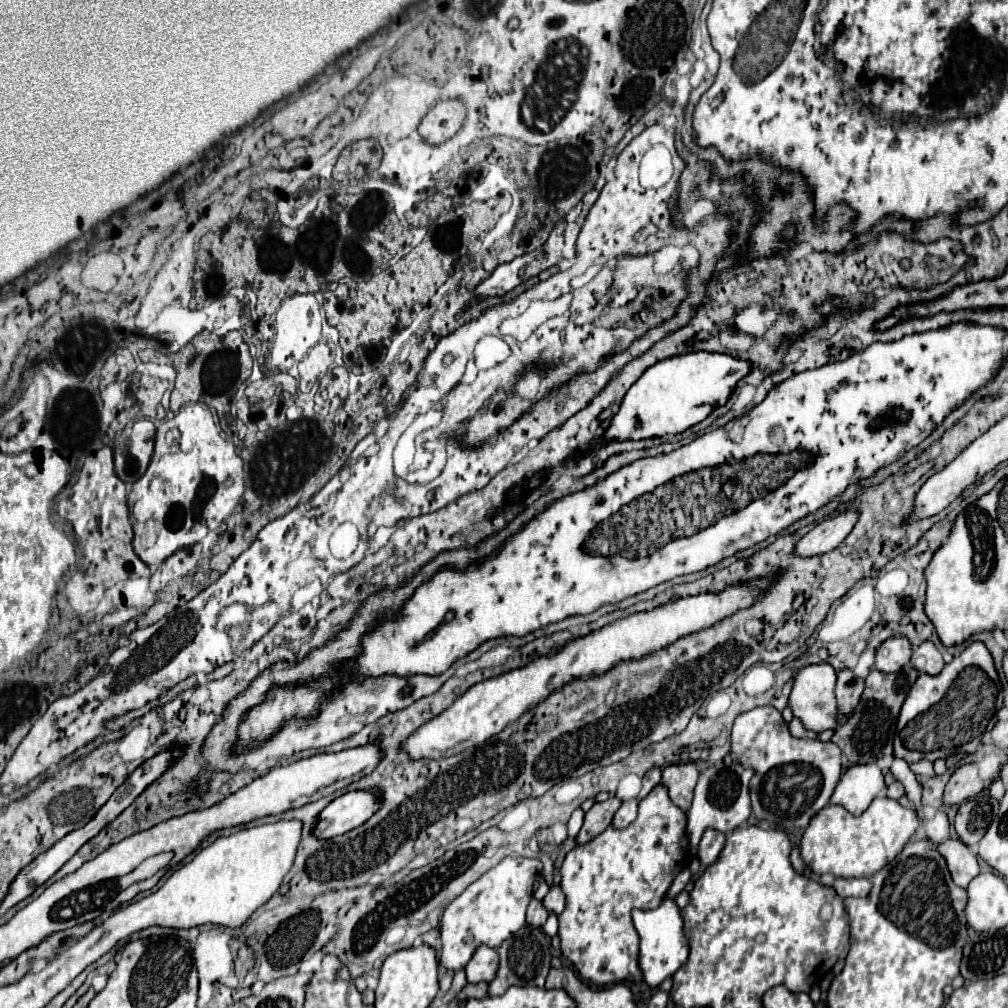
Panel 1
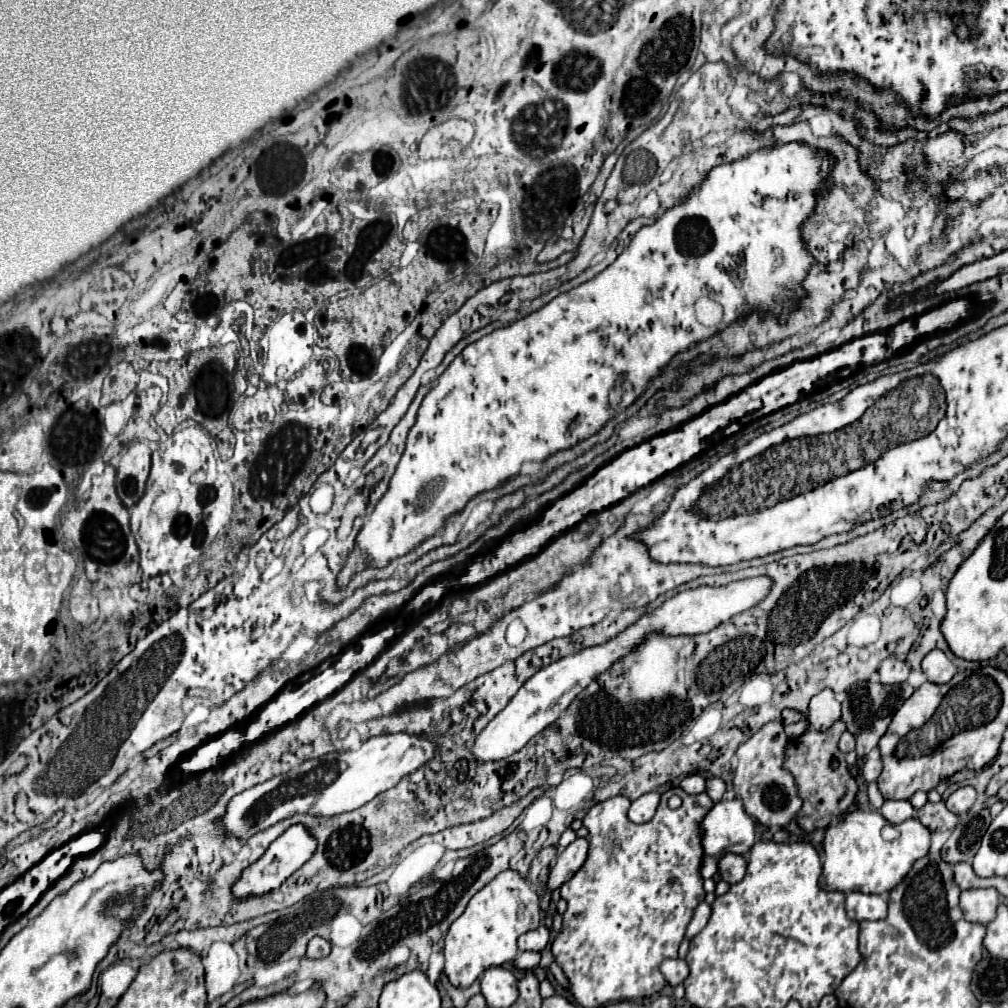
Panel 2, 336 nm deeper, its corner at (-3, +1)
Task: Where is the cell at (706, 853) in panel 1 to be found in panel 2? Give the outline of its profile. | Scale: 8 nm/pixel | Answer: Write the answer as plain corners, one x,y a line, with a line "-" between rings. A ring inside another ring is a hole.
726,853
718,859
718,871
728,885
742,881
742,877
746,875
746,865
748,865
746,857
734,855
734,853

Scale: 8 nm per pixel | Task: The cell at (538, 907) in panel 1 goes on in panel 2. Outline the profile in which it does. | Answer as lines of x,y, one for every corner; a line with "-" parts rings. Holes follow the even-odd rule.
538,927
530,933
524,933
518,939
518,949
520,951
542,951
548,945
550,939
550,931
546,927

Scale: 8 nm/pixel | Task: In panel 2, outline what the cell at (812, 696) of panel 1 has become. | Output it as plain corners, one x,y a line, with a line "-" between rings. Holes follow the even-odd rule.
824,689
816,697
812,697
806,719
810,727
818,731
826,731
830,729
830,725
834,725
834,721
840,721
840,703
834,699
832,689

